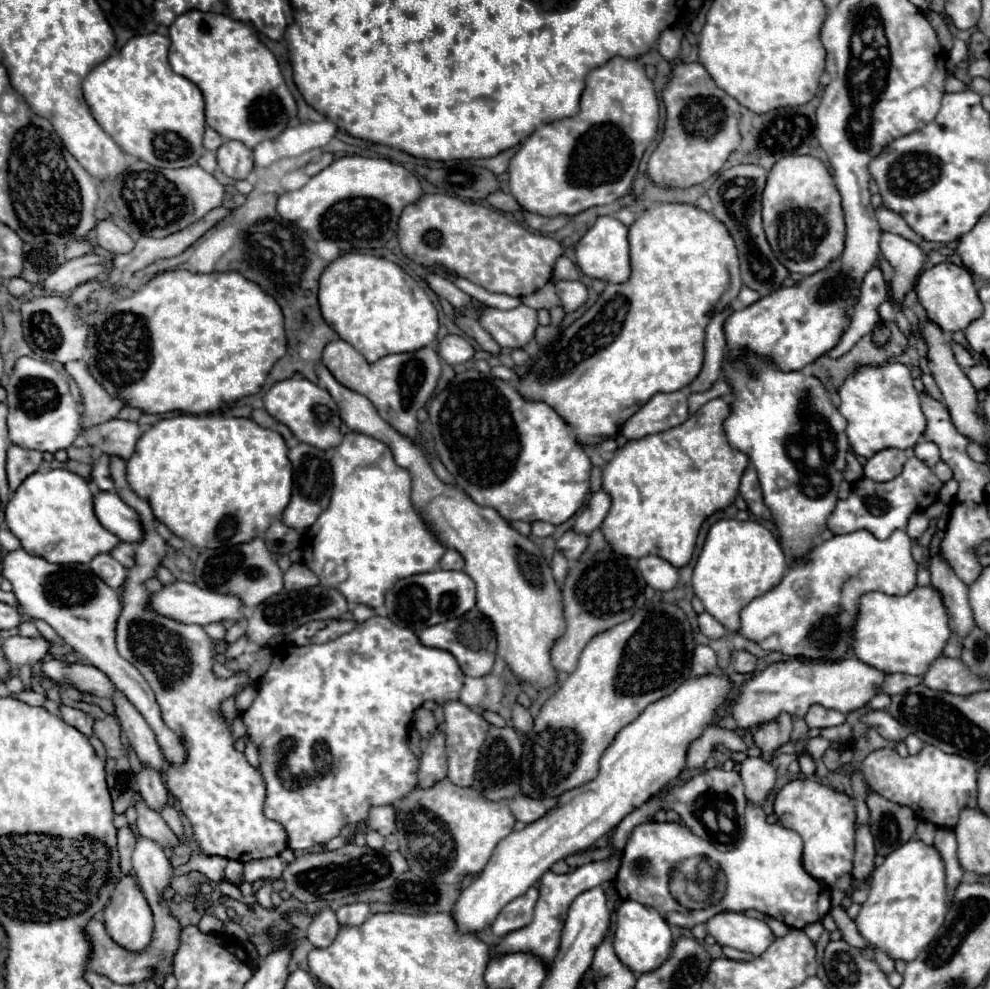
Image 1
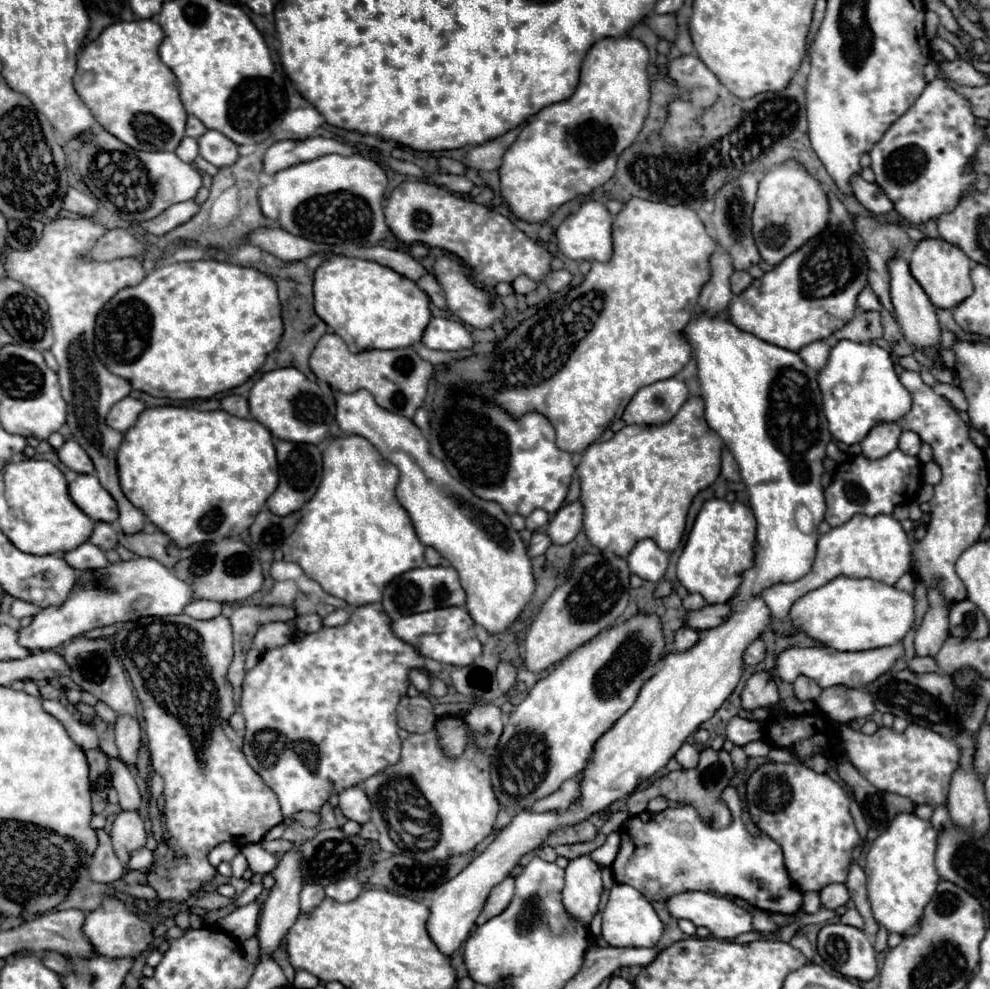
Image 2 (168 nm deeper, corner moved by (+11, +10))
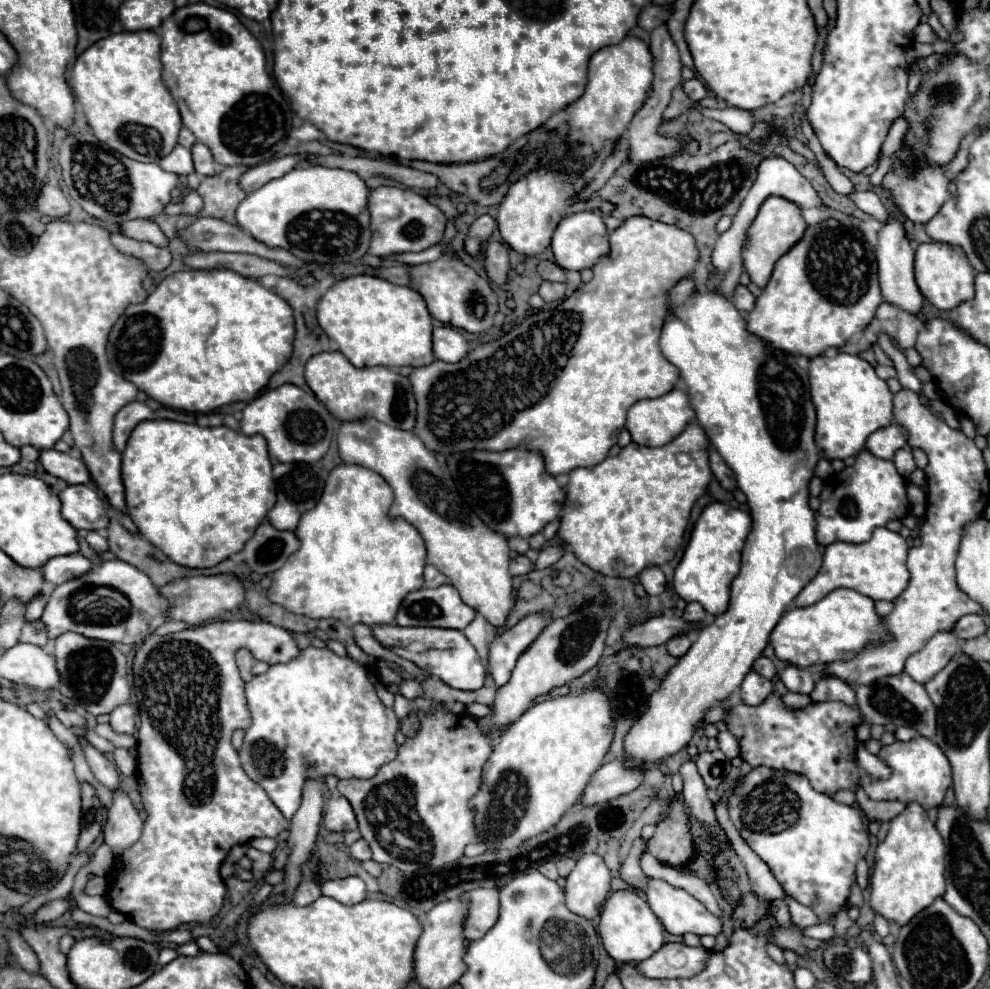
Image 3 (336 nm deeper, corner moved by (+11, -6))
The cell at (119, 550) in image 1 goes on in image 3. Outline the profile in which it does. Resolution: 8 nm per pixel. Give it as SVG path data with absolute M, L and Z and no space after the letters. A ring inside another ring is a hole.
M87 532L87 542L89 542L89 546L97 552L97 554L101 554L101 552L105 552L107 548L109 548L109 544L107 544L107 538L103 536L103 534L99 534L99 532Z

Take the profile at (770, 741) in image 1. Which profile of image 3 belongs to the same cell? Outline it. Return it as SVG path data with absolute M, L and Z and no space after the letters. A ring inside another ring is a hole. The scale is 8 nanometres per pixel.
M749 670L745 680L741 682L741 700L745 704L761 704L773 692L771 680L759 676L755 670Z

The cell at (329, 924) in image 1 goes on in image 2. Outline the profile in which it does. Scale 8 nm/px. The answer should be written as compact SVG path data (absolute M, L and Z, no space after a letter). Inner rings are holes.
M307 884L301 890L301 914L311 914L313 908L317 908L317 904L321 904L321 900L325 898L323 886L319 884Z

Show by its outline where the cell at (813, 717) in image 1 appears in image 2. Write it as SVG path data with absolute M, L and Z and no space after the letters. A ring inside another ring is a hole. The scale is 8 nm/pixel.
M799 676L793 686L795 686L795 698L799 702L817 702L817 696L821 696L821 688L805 676Z

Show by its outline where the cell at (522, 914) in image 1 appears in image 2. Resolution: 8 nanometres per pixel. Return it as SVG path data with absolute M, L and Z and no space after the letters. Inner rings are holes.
M509 876L509 878L505 878L501 884L497 884L497 886L491 890L485 908L483 908L483 912L479 914L479 918L477 918L477 926L485 924L485 922L491 920L493 916L501 914L501 912L509 906L509 900L513 900L513 888L515 888L515 880Z

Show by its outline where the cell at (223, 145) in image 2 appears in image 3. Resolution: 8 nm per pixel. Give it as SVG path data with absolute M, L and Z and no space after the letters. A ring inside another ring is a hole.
M197 142L193 144L191 148L191 154L193 154L193 164L195 164L195 172L199 176L213 176L219 172L219 166L215 164L209 148L205 148L205 144Z

